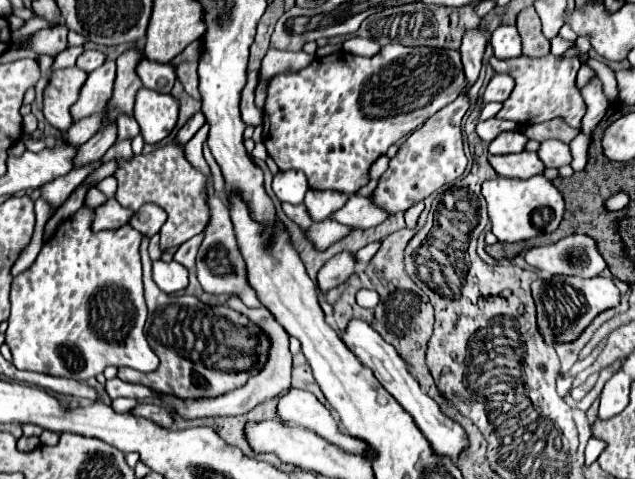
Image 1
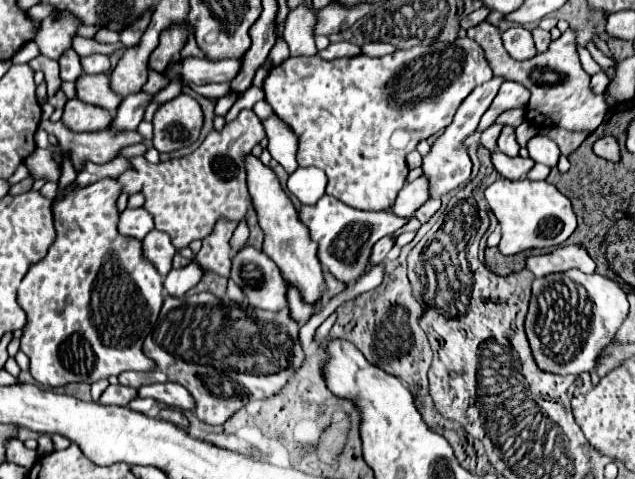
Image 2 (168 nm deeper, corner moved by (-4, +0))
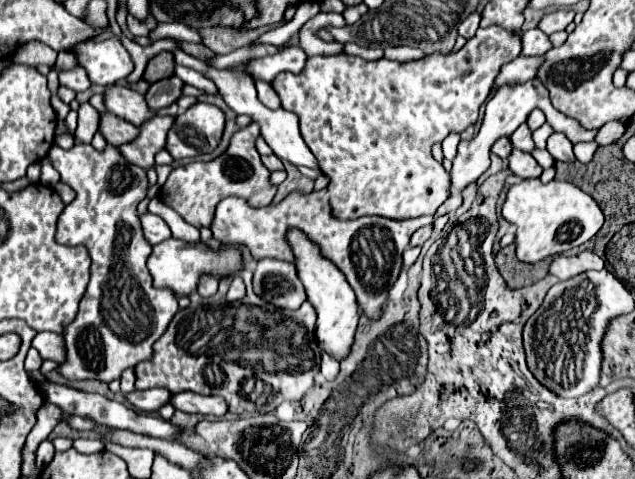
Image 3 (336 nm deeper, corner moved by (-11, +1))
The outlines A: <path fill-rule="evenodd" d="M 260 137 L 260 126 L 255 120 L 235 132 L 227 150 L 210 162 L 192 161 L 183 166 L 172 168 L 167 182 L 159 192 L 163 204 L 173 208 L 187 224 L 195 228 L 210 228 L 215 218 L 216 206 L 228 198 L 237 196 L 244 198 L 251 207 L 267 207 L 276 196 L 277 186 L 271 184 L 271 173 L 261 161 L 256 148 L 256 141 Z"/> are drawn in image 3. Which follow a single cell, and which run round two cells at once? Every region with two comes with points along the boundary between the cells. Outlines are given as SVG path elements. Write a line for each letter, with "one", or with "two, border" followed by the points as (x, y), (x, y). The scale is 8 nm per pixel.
A: one

